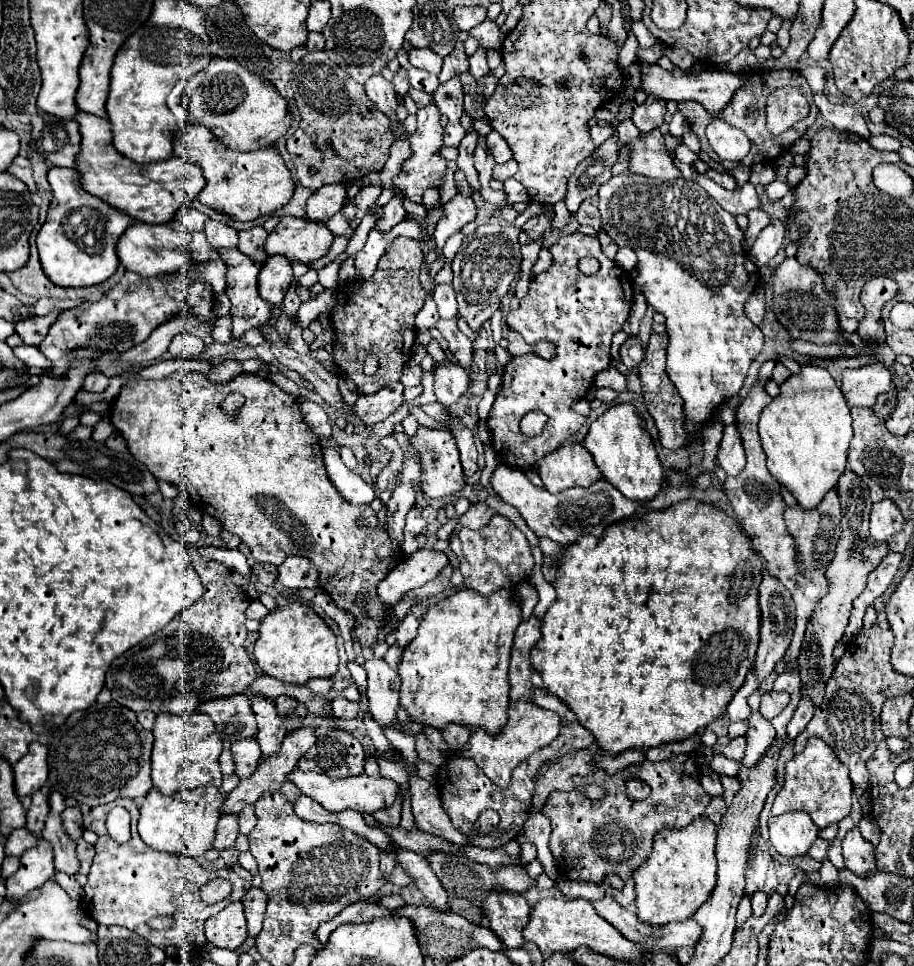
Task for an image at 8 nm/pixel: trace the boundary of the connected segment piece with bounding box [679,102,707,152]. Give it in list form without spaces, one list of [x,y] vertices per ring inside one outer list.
[[[679,102],[679,110],[687,116],[689,128],[699,136],[703,152],[707,150],[707,138],[705,138],[705,128],[707,128],[707,112],[701,108],[701,104],[695,102]]]

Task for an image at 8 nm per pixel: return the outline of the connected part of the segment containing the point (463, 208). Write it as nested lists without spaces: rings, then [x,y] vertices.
[[[457,194],[453,200],[443,204],[443,216],[437,222],[435,232],[433,232],[433,238],[437,242],[438,256],[436,261],[430,265],[431,278],[435,278],[445,263],[443,247],[447,238],[451,238],[455,232],[459,232],[463,224],[473,222],[473,220],[475,220],[475,204],[473,204],[471,198],[465,198],[465,196]]]

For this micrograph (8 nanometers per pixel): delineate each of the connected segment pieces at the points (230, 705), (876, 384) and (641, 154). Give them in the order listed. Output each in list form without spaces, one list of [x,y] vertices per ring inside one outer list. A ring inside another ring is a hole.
[[[247,694],[205,700],[197,706],[197,710],[213,720],[217,734],[229,744],[241,738],[251,738],[257,732],[257,722],[251,710],[251,698]]]
[[[875,362],[855,370],[843,370],[841,392],[847,398],[849,406],[873,408],[875,398],[881,392],[887,392],[891,386],[891,372],[885,364]]]
[[[659,128],[637,138],[631,148],[633,152],[629,160],[629,172],[659,180],[675,180],[681,176],[679,168],[675,166],[675,158],[663,144]]]

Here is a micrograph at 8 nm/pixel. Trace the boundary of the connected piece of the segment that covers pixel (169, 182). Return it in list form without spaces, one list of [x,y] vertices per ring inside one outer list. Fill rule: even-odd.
[[[77,112],[75,116],[81,132],[81,152],[77,160],[77,170],[81,174],[83,188],[105,200],[107,204],[123,210],[135,220],[149,222],[149,224],[163,224],[173,218],[173,214],[189,204],[201,188],[205,188],[205,178],[201,168],[197,164],[191,164],[183,158],[167,158],[161,162],[151,162],[151,164],[137,164],[131,158],[123,156],[121,152],[115,150],[111,142],[111,122],[105,118],[99,118],[95,114],[87,112]],[[149,182],[157,182],[157,190],[145,190]]]

